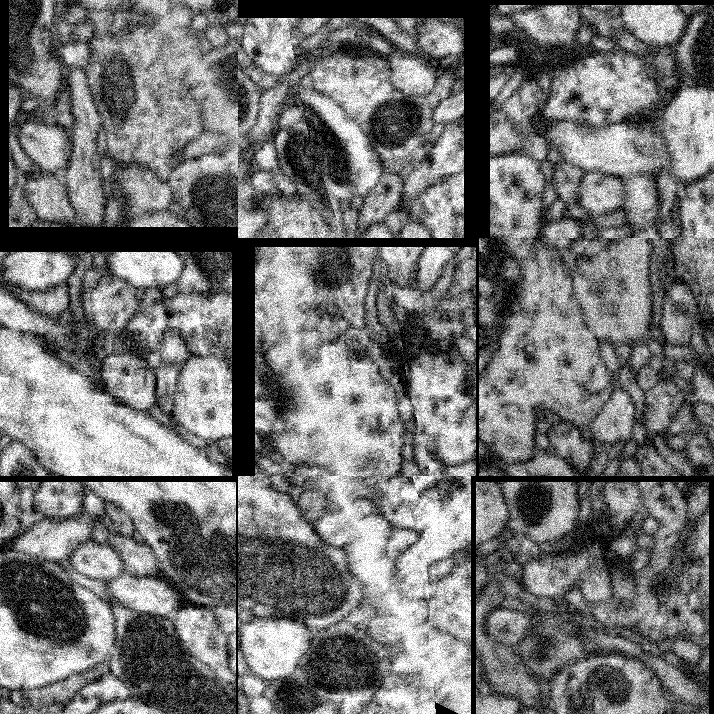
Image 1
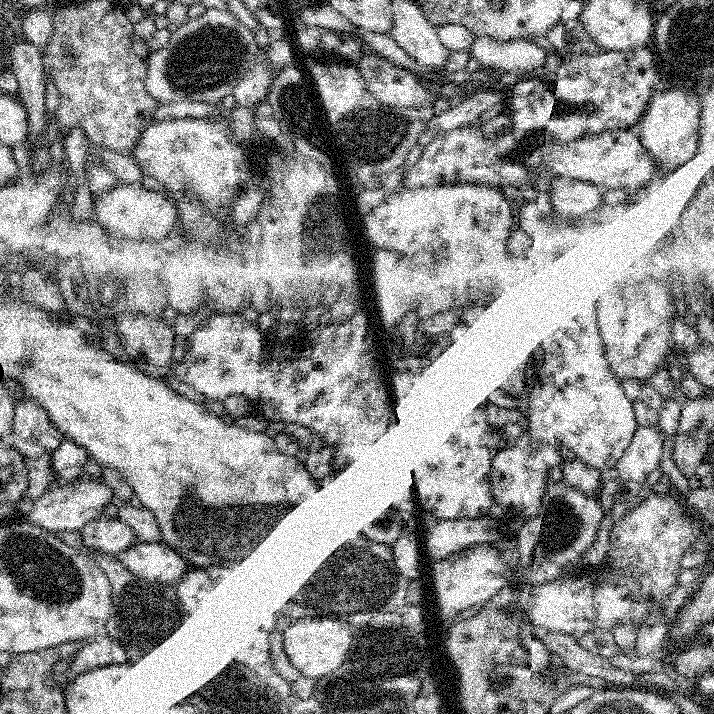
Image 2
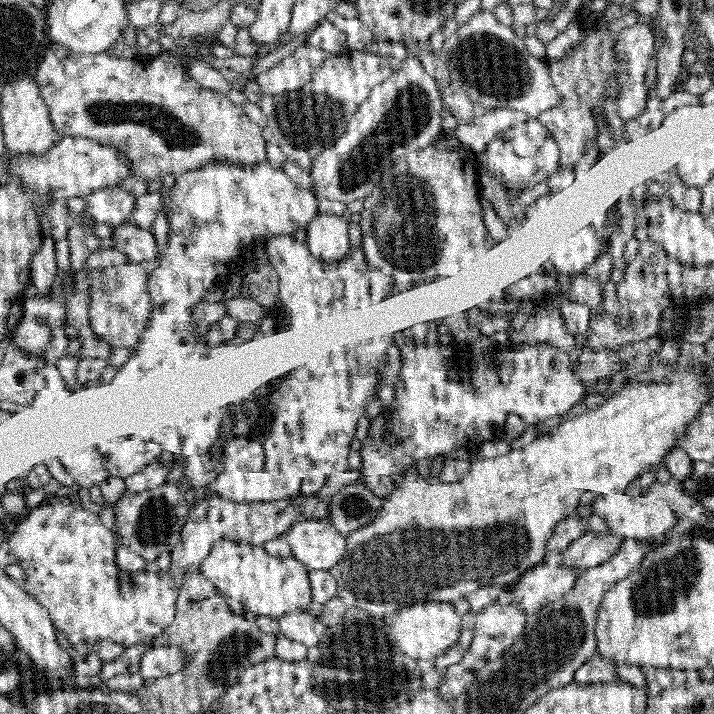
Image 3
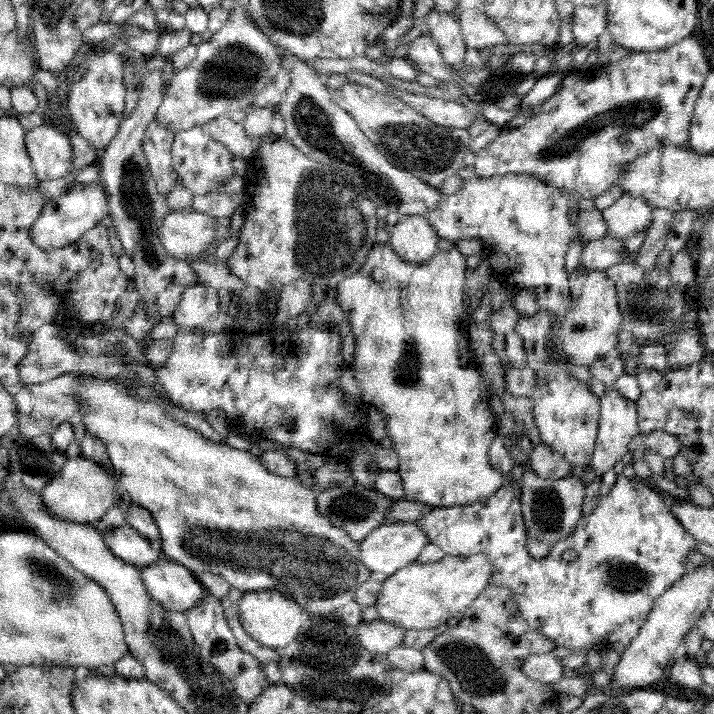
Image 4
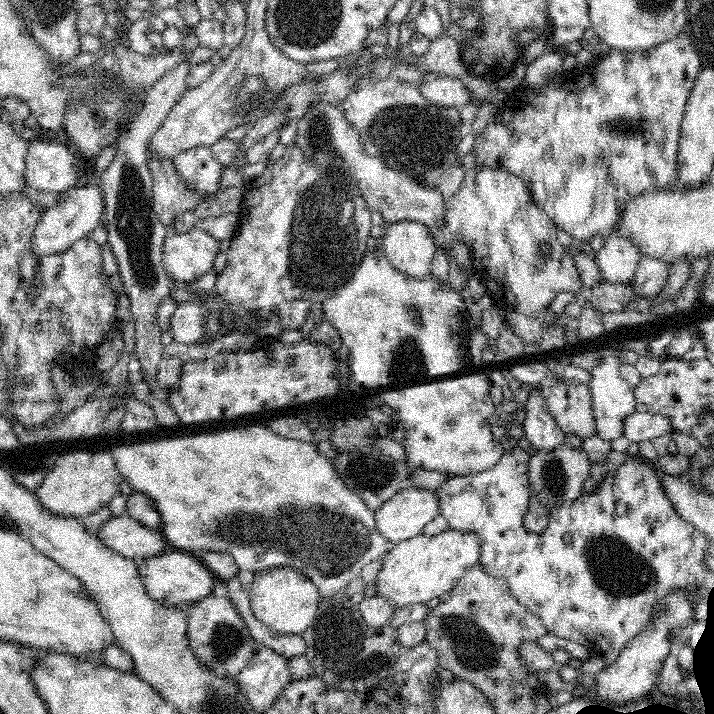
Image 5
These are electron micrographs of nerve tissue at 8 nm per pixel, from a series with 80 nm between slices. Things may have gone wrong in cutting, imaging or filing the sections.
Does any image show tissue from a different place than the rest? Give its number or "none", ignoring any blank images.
none

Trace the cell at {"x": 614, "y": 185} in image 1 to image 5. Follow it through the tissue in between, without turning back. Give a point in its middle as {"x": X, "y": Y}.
{"x": 618, "y": 262}

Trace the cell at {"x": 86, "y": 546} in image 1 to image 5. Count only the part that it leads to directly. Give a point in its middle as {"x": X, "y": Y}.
{"x": 121, "y": 534}

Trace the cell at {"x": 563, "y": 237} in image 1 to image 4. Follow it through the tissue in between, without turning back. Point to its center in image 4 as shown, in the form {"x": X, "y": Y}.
{"x": 601, "y": 255}

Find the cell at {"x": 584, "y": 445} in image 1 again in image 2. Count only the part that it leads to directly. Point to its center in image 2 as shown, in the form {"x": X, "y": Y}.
{"x": 577, "y": 474}

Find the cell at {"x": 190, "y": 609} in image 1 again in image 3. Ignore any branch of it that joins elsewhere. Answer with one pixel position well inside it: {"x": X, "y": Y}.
{"x": 499, "y": 625}

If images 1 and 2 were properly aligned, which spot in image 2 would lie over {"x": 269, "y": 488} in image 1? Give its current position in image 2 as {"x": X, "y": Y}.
{"x": 272, "y": 452}

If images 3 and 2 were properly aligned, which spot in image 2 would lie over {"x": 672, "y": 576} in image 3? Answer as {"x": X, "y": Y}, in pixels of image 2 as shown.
{"x": 35, "y": 565}

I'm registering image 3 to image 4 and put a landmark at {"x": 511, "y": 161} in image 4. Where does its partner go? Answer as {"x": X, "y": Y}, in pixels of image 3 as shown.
{"x": 223, "y": 141}

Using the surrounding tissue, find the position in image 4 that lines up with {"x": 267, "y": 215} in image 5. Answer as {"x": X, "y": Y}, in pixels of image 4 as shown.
{"x": 269, "y": 193}

